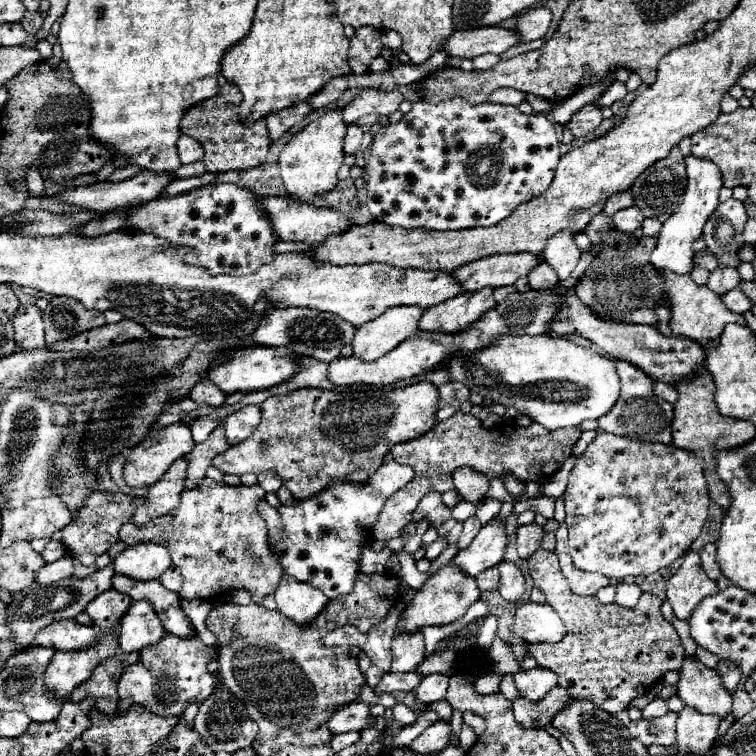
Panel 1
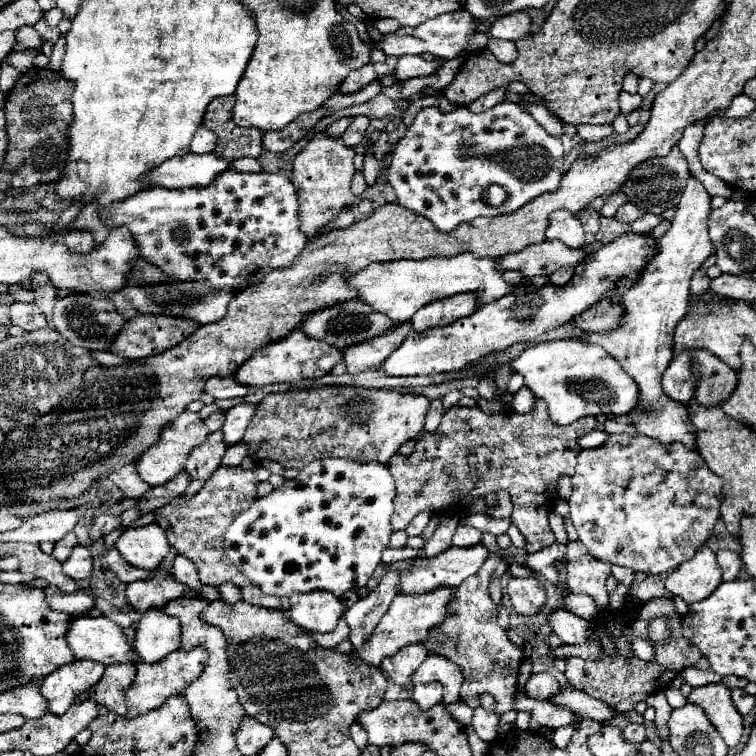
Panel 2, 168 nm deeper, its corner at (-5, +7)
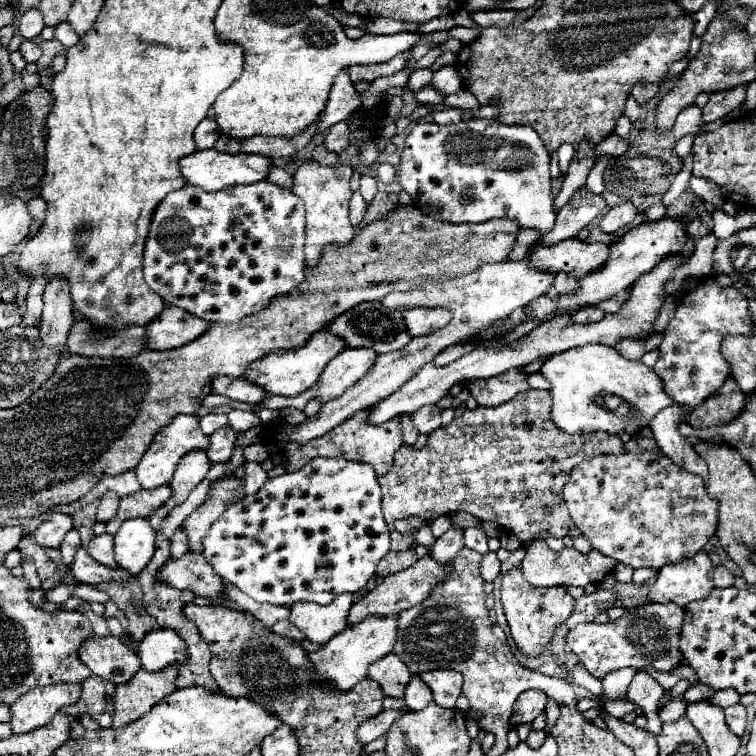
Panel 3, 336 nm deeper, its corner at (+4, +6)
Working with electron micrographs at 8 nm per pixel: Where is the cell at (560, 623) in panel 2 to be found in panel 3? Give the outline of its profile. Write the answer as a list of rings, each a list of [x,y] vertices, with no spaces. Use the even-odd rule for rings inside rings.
[[[650,602],[634,608],[632,612],[624,614],[616,622],[578,624],[566,634],[566,644],[588,668],[588,672],[600,680],[608,672],[624,666],[632,666],[636,670],[654,666],[656,670],[668,672],[682,662],[682,654],[680,654],[682,616],[684,616],[684,610],[674,602],[666,602],[666,604]]]

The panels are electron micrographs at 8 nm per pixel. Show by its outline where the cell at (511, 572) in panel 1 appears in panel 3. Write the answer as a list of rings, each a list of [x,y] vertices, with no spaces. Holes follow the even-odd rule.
[[[512,568],[502,576],[502,606],[518,648],[528,656],[538,656],[554,634],[554,628],[570,616],[574,600],[562,588],[536,588],[524,582],[520,568]]]

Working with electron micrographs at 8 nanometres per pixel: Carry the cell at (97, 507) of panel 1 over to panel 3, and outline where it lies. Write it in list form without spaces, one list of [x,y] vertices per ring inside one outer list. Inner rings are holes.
[[[106,492],[104,498],[100,500],[100,506],[98,506],[98,512],[96,512],[96,520],[98,522],[108,522],[116,516],[116,510],[118,510],[118,502],[120,498],[114,494],[114,492]]]

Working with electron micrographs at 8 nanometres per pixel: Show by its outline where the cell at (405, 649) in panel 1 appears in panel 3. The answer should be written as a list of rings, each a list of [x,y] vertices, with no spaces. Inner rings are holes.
[[[388,654],[374,662],[368,670],[368,676],[380,684],[386,696],[394,698],[404,696],[404,688],[412,678],[408,666],[404,666],[404,662],[396,654]]]

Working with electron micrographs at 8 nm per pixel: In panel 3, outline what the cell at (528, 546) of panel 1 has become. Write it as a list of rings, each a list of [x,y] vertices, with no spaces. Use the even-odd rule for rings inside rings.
[[[524,390],[502,406],[478,406],[476,410],[464,410],[448,426],[442,426],[428,434],[428,444],[420,450],[402,445],[395,453],[390,470],[378,476],[382,486],[382,512],[388,524],[398,518],[420,516],[422,520],[434,520],[438,516],[468,512],[480,522],[496,522],[518,536],[524,548],[540,538],[542,532],[554,538],[564,538],[572,528],[568,510],[562,498],[562,486],[568,480],[572,466],[596,454],[622,454],[622,440],[608,432],[592,434],[566,434],[550,420],[550,394],[548,390]]]

